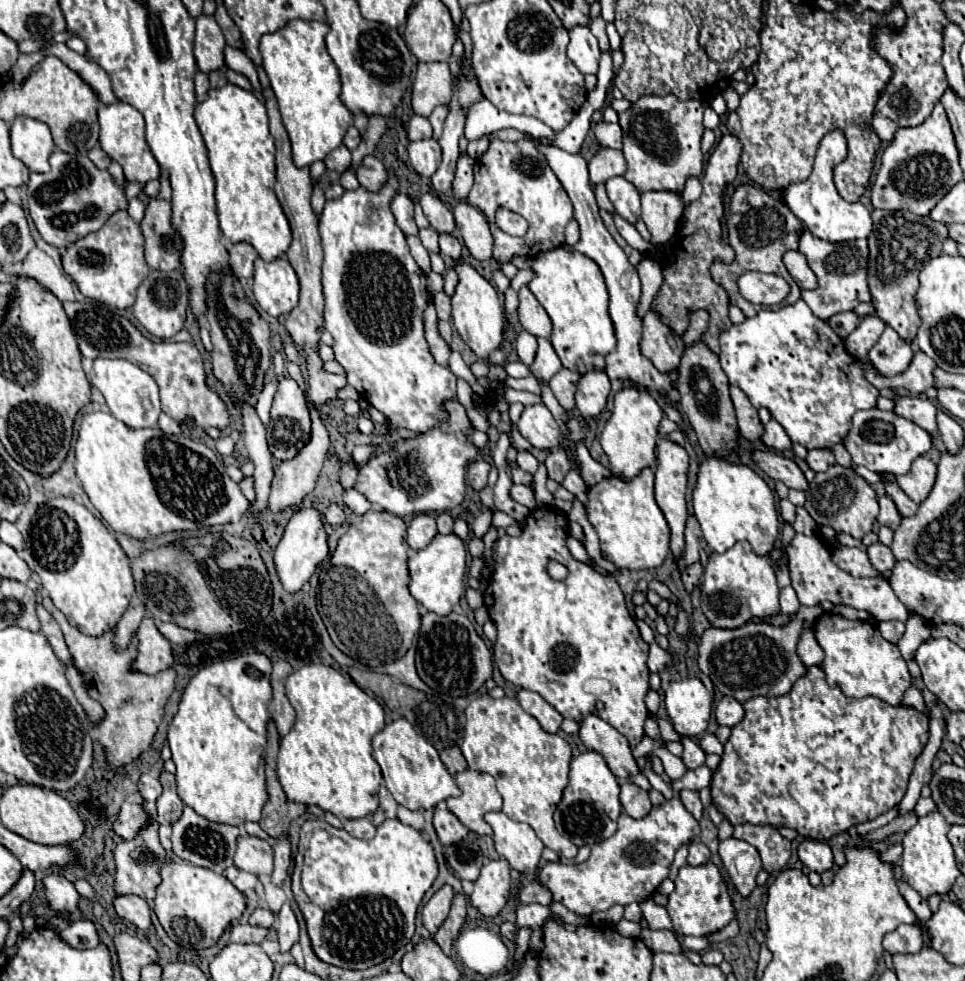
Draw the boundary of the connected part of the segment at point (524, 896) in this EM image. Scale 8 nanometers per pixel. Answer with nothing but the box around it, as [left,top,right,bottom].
[519,880,553,904]

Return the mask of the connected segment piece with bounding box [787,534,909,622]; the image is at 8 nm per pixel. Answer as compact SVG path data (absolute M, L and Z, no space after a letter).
M795 534L791 544L787 546L789 556L789 572L793 580L793 590L797 592L797 598L801 606L815 606L823 600L829 600L833 604L847 604L859 610L867 610L873 620L899 620L907 622L909 612L903 608L903 602L895 596L893 588L885 578L853 578L851 574L837 568L829 556L829 550L817 536L805 536Z

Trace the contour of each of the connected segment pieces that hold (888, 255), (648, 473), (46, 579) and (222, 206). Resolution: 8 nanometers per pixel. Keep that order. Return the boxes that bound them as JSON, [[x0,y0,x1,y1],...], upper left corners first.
[[869,210,947,340],[587,468,669,570],[29,498,135,636],[195,84,291,260]]

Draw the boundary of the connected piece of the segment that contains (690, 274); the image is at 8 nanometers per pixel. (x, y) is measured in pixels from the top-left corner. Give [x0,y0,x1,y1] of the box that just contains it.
[651,134,741,354]

